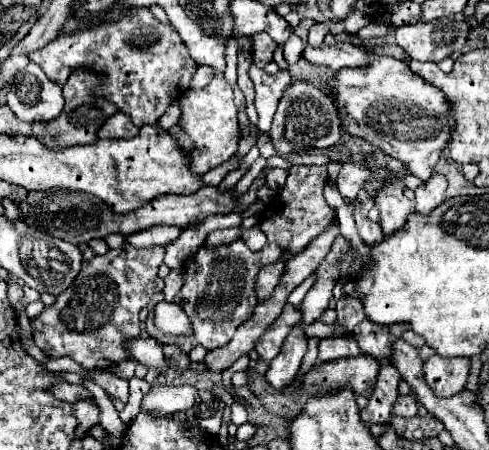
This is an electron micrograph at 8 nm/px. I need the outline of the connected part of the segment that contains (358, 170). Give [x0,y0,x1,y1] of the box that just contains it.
[337,162,371,198]

